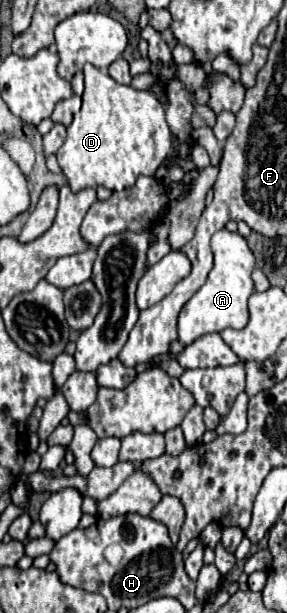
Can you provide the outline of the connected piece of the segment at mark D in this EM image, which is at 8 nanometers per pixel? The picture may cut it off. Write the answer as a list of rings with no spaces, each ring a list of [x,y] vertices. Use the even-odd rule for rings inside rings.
[[[92,64],[84,66],[84,94],[82,94],[82,108],[74,114],[72,124],[68,126],[68,138],[58,150],[58,164],[72,188],[72,192],[80,192],[84,188],[104,186],[108,190],[124,190],[130,188],[140,174],[154,176],[162,160],[172,150],[172,132],[166,124],[166,110],[162,102],[146,92],[136,90],[132,86],[118,84],[106,72],[98,70]]]

